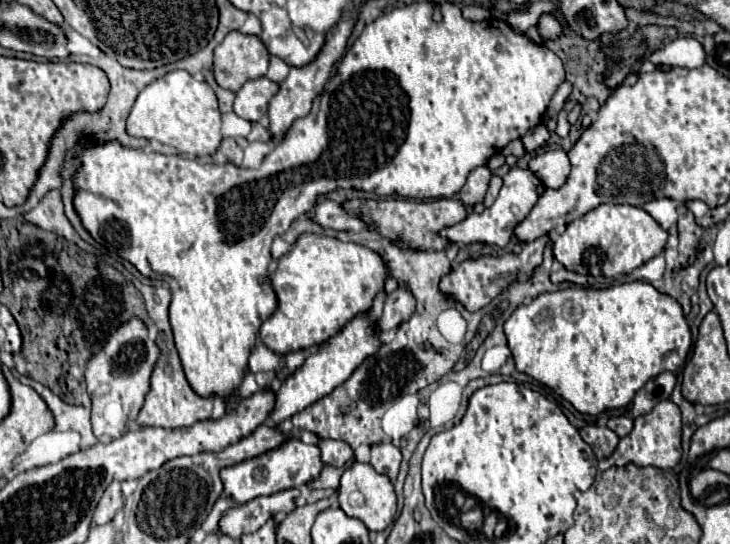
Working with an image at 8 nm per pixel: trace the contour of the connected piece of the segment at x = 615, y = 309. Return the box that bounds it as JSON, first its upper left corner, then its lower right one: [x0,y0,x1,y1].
[505,281,691,415]

